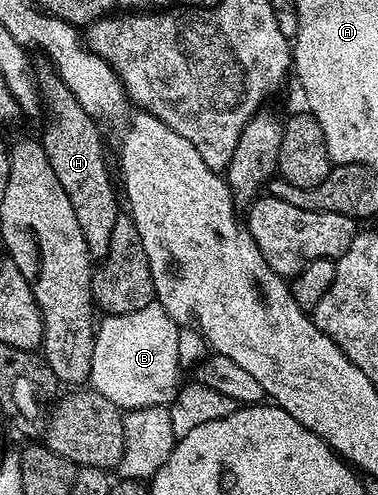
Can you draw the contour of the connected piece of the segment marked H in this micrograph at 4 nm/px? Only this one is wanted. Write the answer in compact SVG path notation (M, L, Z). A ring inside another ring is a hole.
M68 91L60 92L48 92L44 98L47 113L49 109L49 127L45 134L40 134L39 140L63 191L67 191L67 199L71 199L71 208L79 219L83 239L87 239L89 256L100 259L107 255L107 249L111 247L111 235L119 215L119 189L114 174L113 177L109 174L109 165L105 162L102 126L87 115L87 111L83 111L79 99L72 97Z

